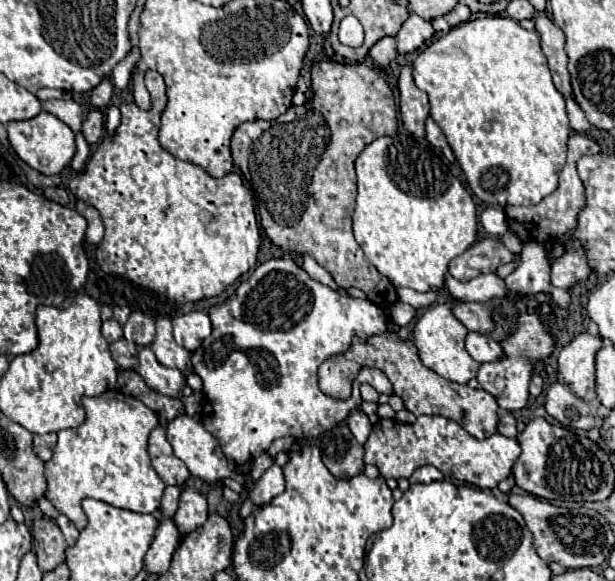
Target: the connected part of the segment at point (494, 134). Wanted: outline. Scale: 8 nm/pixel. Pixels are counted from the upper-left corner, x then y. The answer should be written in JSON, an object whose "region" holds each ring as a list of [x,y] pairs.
{"region":[[[484,16],[484,18],[476,18],[476,20],[468,20],[456,28],[452,28],[446,36],[438,38],[436,42],[432,42],[424,52],[418,54],[418,58],[414,60],[414,82],[420,90],[424,90],[430,98],[430,116],[432,120],[442,128],[448,144],[454,150],[454,156],[460,164],[460,168],[464,170],[468,184],[472,188],[472,192],[486,204],[496,206],[496,204],[512,204],[512,206],[532,206],[538,204],[542,198],[546,198],[548,194],[552,194],[554,190],[558,190],[558,174],[564,168],[567,156],[567,142],[570,136],[570,124],[568,124],[568,116],[564,110],[564,96],[556,90],[554,82],[552,82],[552,74],[548,70],[548,60],[542,54],[540,48],[540,38],[536,32],[530,32],[526,28],[520,26],[518,20],[508,18],[508,16]]]}

